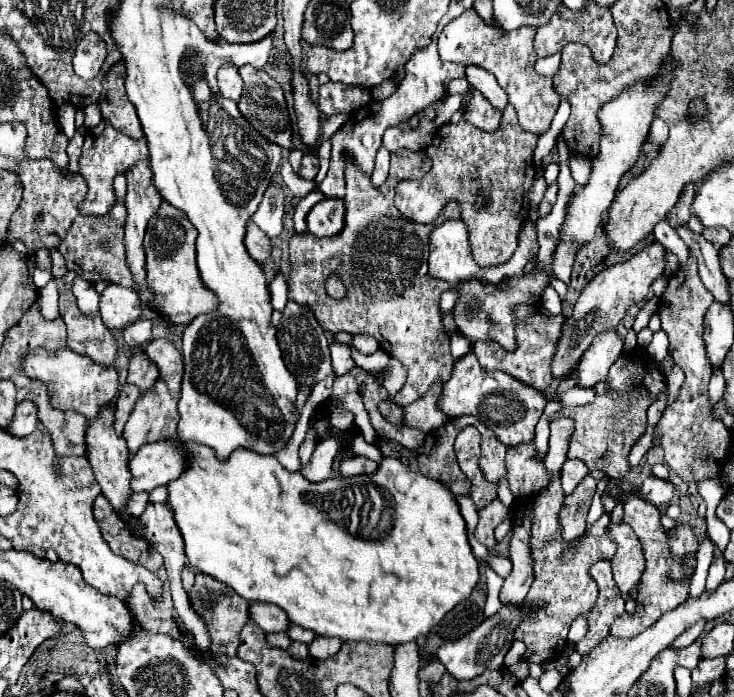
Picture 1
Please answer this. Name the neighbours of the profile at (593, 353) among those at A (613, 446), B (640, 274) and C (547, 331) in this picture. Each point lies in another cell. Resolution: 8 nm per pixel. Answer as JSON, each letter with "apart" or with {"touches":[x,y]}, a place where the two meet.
{"A":{"touches":[608,370]},"B":{"touches":[590,344]},"C":"apart"}

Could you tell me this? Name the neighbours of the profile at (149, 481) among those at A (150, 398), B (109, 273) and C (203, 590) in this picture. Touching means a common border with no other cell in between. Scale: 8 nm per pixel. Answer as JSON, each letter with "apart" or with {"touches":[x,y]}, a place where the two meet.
{"A":{"touches":[150,442]},"B":"apart","C":"apart"}

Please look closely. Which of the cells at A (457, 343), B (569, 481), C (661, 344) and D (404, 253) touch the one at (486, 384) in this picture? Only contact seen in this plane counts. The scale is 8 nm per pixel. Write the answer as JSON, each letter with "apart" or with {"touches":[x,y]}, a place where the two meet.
{"A":{"touches":[462,356]},"B":"apart","C":"apart","D":{"touches":[451,372]}}

